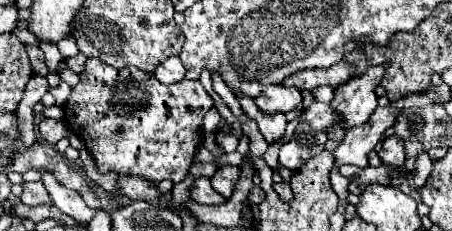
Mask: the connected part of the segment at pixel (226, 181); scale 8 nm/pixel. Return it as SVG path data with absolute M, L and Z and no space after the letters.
M220 166L216 170L216 174L210 178L210 182L212 182L212 186L214 186L214 190L218 194L222 194L224 198L230 198L238 176L240 176L240 168L238 166Z

